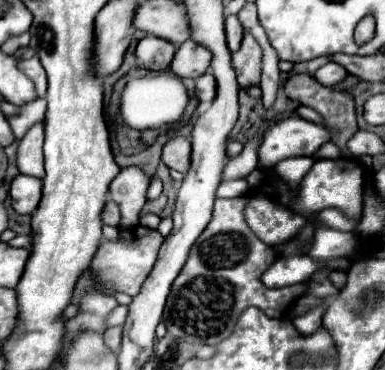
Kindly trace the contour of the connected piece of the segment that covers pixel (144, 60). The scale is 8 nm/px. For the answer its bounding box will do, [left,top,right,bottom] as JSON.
[135,36,177,70]

